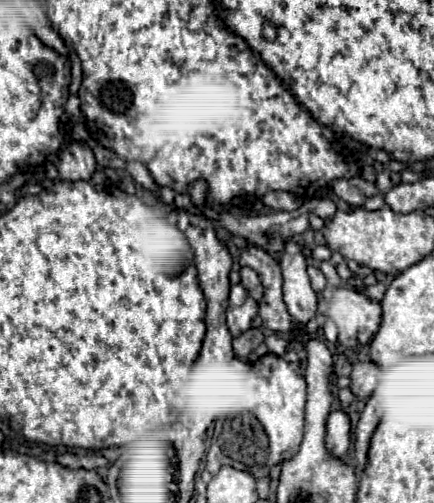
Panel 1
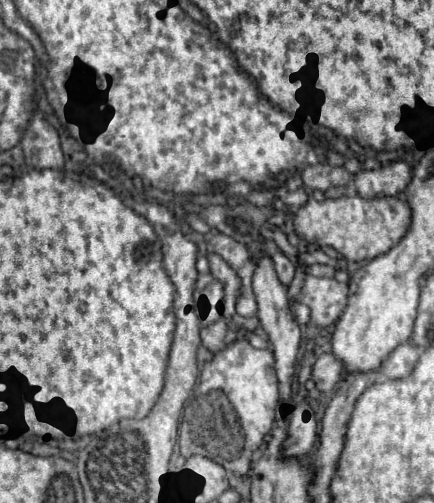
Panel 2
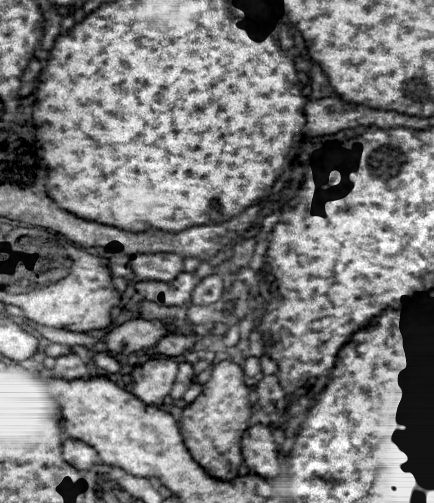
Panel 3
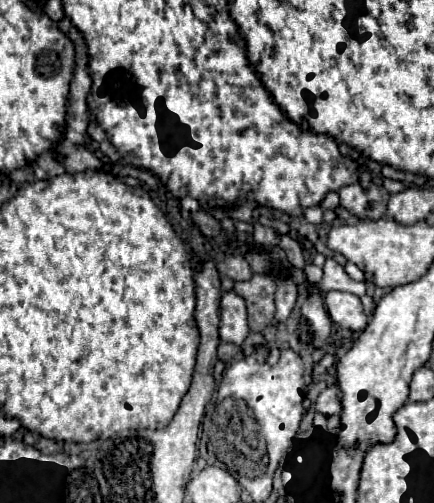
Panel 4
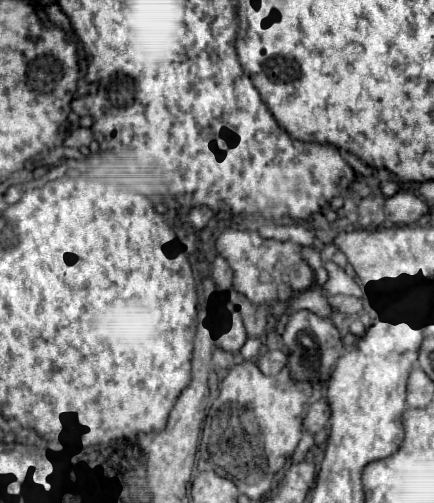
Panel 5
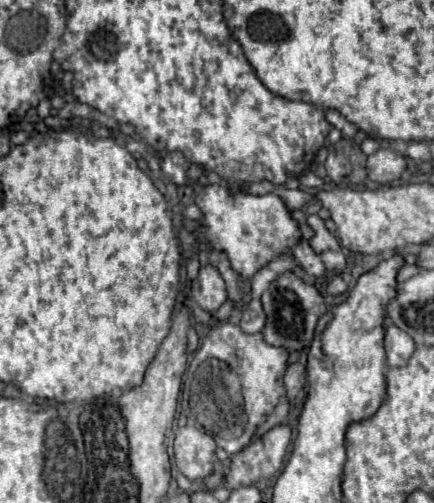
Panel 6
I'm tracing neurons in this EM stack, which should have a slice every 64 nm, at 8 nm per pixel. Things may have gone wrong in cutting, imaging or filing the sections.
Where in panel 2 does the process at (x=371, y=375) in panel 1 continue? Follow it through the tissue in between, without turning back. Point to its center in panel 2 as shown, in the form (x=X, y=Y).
(x=326, y=374)

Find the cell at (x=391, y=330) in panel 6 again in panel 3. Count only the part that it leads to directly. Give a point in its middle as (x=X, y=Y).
(x=79, y=455)

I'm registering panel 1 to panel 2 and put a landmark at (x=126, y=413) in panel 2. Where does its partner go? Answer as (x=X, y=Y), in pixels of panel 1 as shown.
(x=156, y=427)

